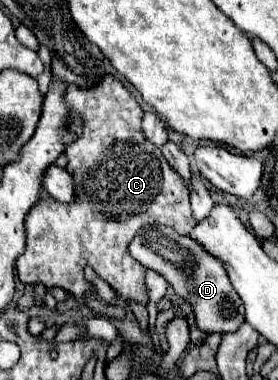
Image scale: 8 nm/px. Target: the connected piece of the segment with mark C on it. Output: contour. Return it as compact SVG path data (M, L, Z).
M106 75L92 89L70 87L66 101L70 109L84 121L82 135L64 151L68 157L66 171L74 177L76 183L76 201L58 203L56 199L46 197L32 207L26 217L26 251L16 261L18 279L24 285L44 285L46 289L62 287L74 297L84 297L86 293L94 293L94 289L84 281L84 267L92 267L122 299L148 303L148 291L144 287L146 269L136 263L136 259L132 259L128 253L128 243L132 241L132 235L136 235L136 231L144 225L166 225L180 235L188 235L196 225L196 219L190 211L188 187L184 179L168 165L162 151L144 137L144 111L114 75Z

